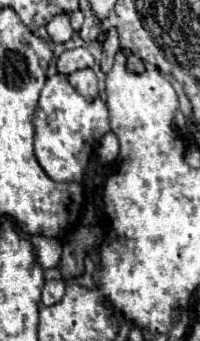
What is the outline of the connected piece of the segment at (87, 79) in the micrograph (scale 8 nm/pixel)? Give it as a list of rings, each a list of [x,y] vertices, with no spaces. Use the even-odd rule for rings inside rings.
[[[83,68],[81,72],[69,74],[69,82],[71,82],[73,88],[75,88],[79,94],[83,94],[85,98],[95,98],[95,96],[99,96],[97,76],[93,74],[91,68]]]

